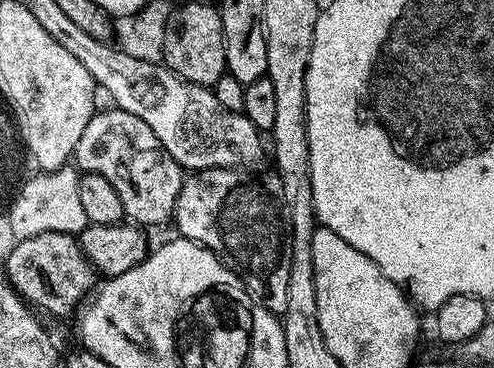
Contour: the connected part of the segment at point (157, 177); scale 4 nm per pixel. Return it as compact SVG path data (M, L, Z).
M108 107L102 111L94 112L93 118L87 123L83 130L83 135L79 138L77 151L75 154L75 165L78 170L85 173L98 173L119 191L119 199L123 199L123 211L130 222L136 223L141 227L149 225L161 225L165 220L173 217L173 208L177 205L181 182L183 180L182 166L178 165L175 159L155 139L155 131L143 123L135 115L116 107Z

